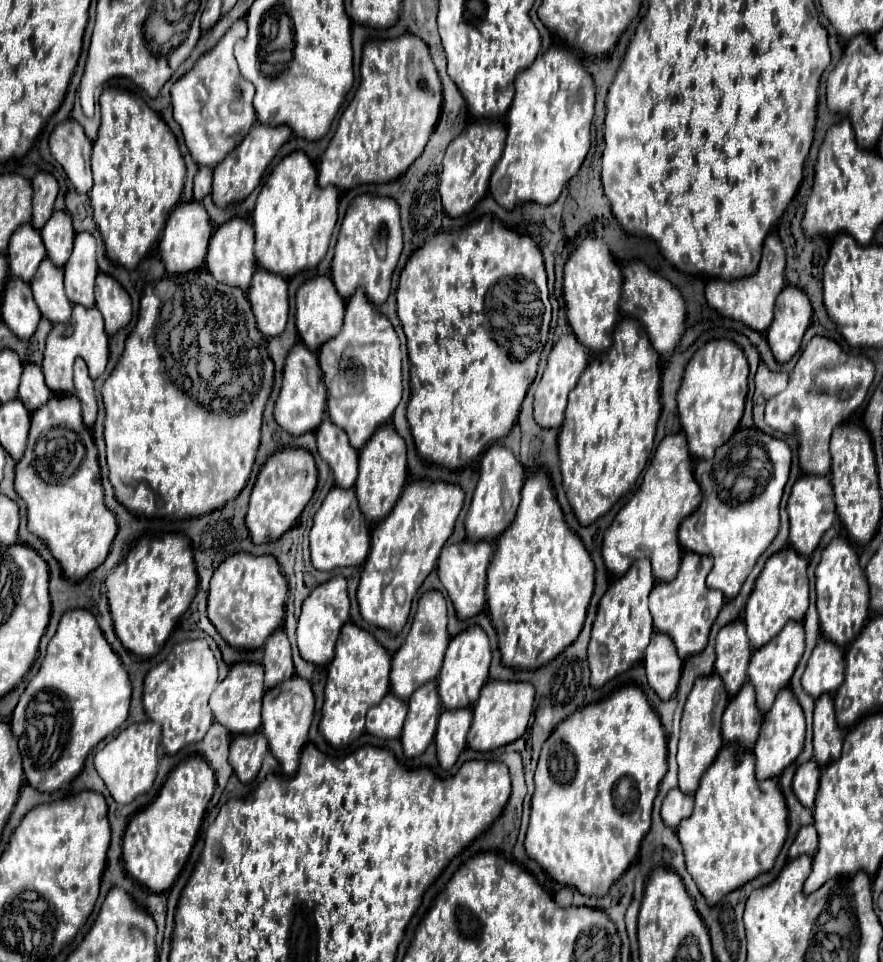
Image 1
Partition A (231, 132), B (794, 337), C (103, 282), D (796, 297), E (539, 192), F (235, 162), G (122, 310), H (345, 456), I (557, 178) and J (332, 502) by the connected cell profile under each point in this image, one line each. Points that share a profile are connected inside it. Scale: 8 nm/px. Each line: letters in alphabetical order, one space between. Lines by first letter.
A
B D
C G
E I
F
H
J

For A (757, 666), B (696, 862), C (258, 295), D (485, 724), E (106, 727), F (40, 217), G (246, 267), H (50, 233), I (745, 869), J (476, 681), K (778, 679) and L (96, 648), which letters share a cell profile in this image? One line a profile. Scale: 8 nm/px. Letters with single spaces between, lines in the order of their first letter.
A K
B I
C
D
E L
F
G
H
J

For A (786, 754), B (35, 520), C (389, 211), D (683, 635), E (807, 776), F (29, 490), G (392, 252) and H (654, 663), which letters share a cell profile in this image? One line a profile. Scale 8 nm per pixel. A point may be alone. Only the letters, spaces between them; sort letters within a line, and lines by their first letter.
A
B F
C G
D
E
H

